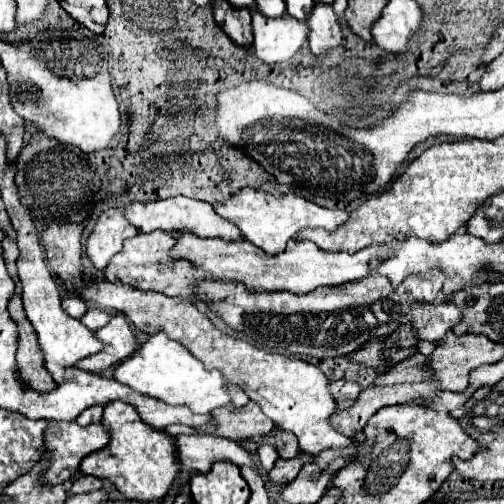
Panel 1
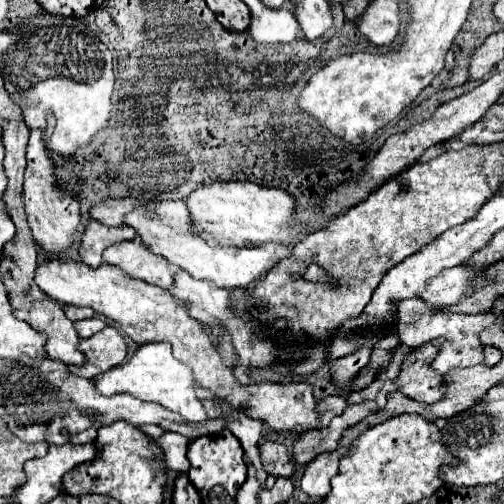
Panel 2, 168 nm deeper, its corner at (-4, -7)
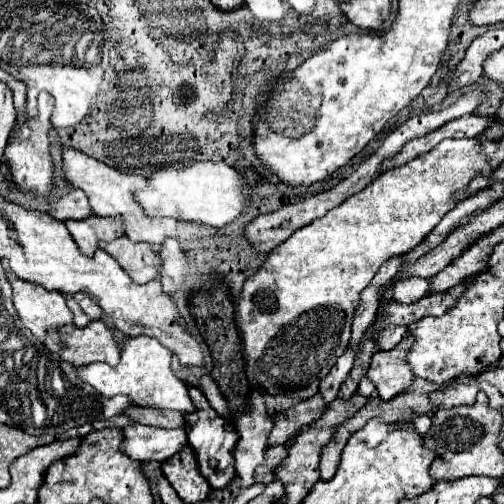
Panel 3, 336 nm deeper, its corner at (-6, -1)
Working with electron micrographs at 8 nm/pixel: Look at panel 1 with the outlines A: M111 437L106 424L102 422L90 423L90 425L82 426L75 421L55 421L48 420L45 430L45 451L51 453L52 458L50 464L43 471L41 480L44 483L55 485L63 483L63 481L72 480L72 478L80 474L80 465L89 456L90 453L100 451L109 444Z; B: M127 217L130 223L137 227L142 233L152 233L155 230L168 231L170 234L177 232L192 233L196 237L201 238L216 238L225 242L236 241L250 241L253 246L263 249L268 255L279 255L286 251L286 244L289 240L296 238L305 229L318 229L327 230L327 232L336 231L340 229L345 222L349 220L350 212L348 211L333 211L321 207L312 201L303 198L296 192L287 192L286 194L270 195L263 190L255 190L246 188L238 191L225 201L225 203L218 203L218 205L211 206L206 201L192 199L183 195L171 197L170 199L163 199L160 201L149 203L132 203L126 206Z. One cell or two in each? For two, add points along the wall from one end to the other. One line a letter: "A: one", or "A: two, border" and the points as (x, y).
A: one
B: two, border (214, 206), (216, 212), (236, 226), (244, 239)

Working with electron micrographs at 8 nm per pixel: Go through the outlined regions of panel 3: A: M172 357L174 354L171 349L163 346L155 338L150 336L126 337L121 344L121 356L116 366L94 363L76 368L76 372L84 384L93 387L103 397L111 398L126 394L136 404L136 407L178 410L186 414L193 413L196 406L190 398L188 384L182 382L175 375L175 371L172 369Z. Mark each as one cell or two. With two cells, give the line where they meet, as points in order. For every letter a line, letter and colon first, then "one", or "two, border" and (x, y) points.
A: one

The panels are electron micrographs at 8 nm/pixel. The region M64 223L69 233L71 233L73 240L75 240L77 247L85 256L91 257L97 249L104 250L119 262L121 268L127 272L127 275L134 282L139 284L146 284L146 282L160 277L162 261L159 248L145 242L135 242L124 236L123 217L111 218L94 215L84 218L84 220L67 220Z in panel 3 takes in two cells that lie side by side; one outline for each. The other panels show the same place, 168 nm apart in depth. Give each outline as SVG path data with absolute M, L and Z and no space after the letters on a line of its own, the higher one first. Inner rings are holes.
M94 215L84 220L67 220L64 223L81 253L90 257L99 249L99 242L113 241L125 235L123 217Z
M123 235L113 241L99 242L99 249L119 262L121 268L134 282L146 284L160 277L162 270L160 251L151 244L135 242Z

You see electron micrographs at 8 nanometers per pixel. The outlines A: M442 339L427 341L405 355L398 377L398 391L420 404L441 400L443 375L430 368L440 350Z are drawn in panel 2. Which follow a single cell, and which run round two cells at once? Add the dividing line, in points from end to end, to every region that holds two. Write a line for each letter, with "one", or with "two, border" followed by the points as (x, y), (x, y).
A: one

